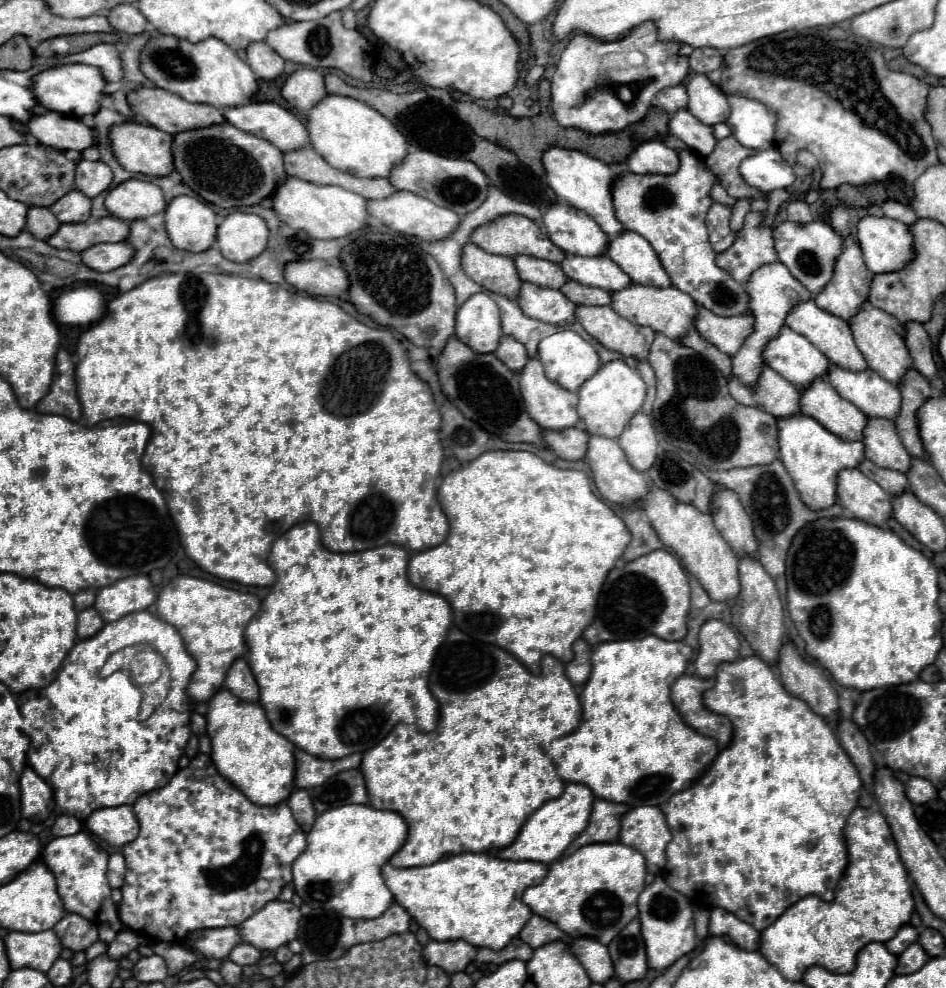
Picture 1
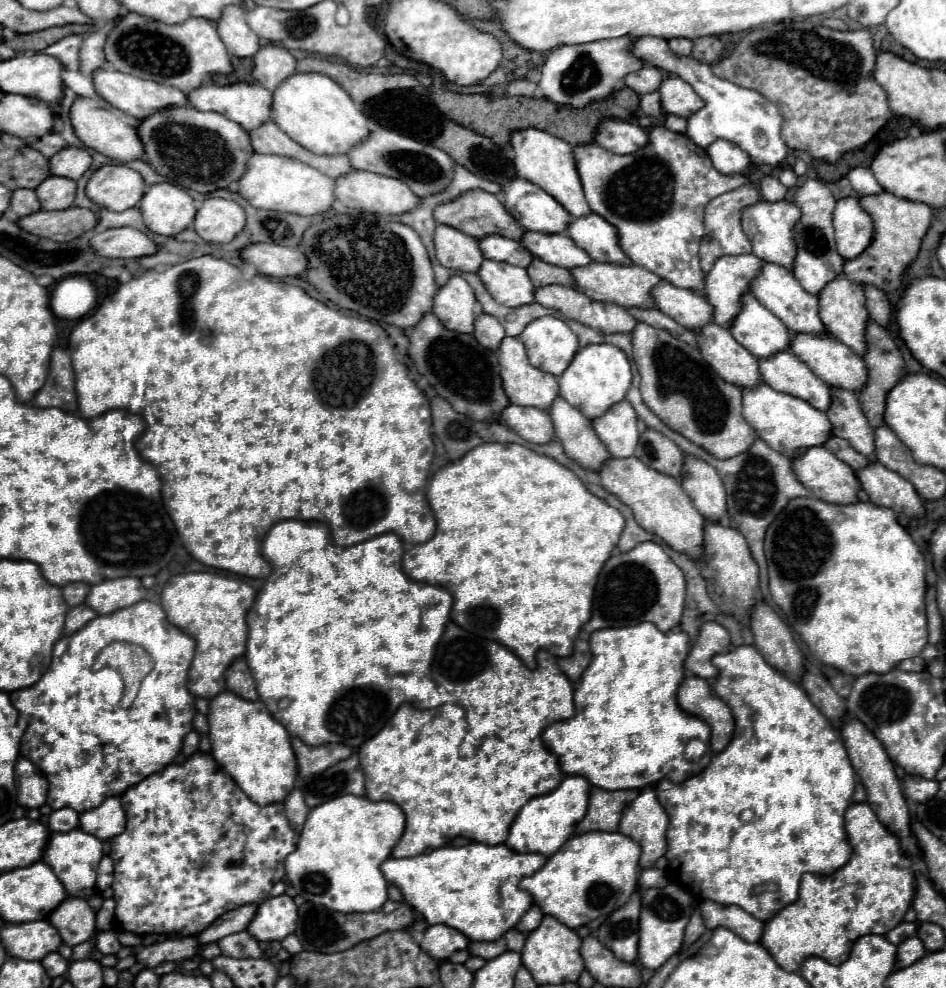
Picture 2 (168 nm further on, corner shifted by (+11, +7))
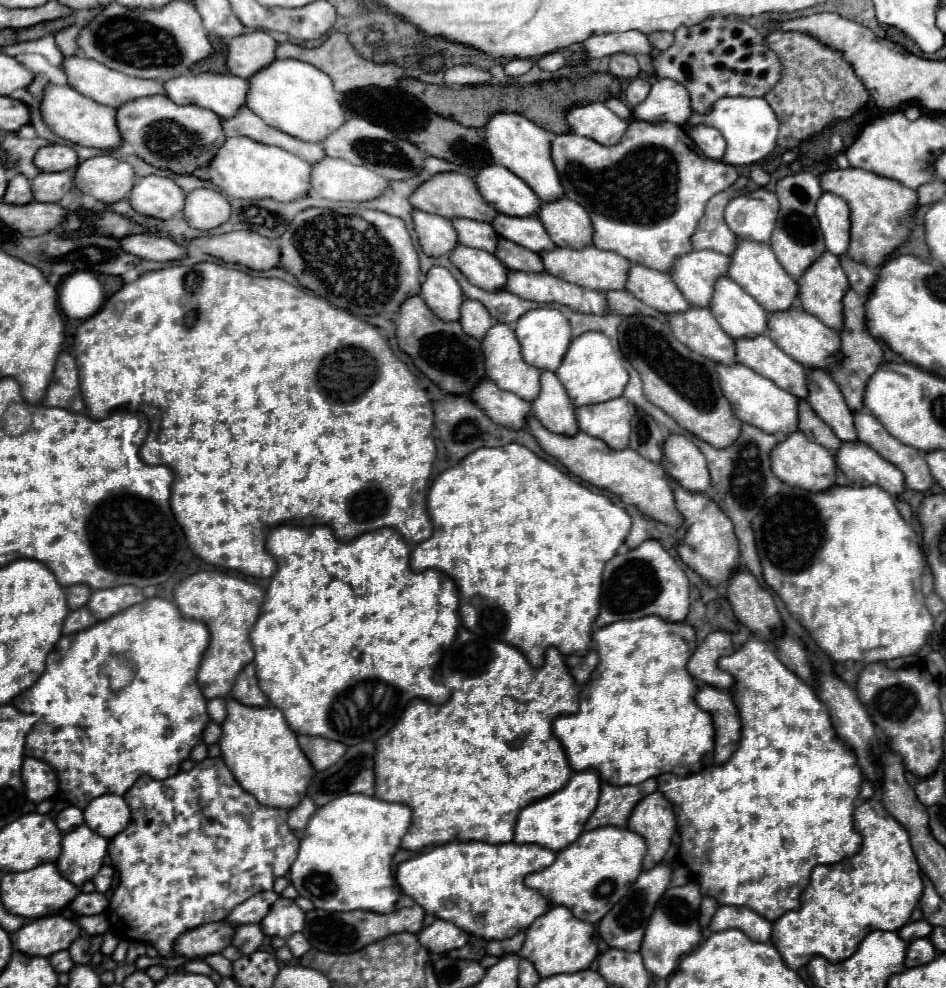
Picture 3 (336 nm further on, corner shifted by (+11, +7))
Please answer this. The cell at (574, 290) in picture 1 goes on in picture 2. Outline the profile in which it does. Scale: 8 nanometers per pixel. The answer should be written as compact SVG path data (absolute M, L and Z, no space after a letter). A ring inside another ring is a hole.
M540 259L532 261L532 265L528 267L528 275L532 279L532 283L536 287L546 287L546 285L564 285L564 287L574 287L576 289L576 281L572 277L572 273L568 269L556 267L556 265L548 265Z

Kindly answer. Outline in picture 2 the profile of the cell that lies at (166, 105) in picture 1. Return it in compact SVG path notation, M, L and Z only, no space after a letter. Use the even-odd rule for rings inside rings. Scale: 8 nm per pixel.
M98 69L94 73L94 87L96 87L96 93L100 97L104 97L110 105L114 105L116 109L120 109L120 111L124 111L124 113L128 113L128 115L132 115L140 121L154 115L156 111L162 111L162 109L190 105L188 95L178 91L178 89L172 89L168 85L160 85L156 81L132 77L128 73L120 73L120 71L114 71L114 69Z

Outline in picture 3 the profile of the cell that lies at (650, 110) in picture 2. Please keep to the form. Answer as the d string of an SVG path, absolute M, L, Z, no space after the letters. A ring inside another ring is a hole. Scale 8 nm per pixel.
M640 77L632 79L632 81L626 85L626 89L624 89L626 103L628 103L628 105L638 105L638 103L644 101L644 97L648 95L648 89L650 89L650 83L648 83L648 81L644 81L644 79L640 79Z

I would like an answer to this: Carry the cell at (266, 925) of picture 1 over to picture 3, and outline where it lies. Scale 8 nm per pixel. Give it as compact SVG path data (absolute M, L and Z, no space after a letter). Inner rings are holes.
M280 897L272 905L272 909L268 911L268 915L260 923L260 927L270 937L276 935L276 937L288 939L290 935L302 931L304 929L304 923L306 923L306 913L292 899Z

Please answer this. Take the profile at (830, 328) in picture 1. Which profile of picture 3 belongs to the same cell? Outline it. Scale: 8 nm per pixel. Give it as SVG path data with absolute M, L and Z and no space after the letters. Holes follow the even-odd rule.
M738 239L738 245L730 255L728 277L750 293L768 313L772 313L772 309L788 309L788 305L794 305L796 301L796 281L776 261L776 255L768 243Z

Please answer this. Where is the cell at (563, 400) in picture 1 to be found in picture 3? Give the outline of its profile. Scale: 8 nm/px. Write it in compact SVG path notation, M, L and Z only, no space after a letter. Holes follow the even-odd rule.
M494 323L484 339L482 339L482 355L484 355L484 369L486 369L486 377L492 379L500 389L516 393L518 397L522 397L524 401L534 401L536 393L540 393L540 369L528 365L522 355L520 355L520 345L518 339L514 335L512 325L506 323Z

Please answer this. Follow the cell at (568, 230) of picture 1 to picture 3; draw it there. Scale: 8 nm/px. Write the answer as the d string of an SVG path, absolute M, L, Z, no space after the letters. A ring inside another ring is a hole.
M484 165L476 175L478 193L498 213L512 217L528 217L538 211L538 197L534 191L512 171L502 165Z

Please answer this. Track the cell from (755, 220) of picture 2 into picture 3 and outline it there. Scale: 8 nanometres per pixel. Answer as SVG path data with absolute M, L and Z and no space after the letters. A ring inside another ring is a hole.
M764 187L730 199L724 211L728 227L750 241L770 241L772 225L776 223L776 195Z

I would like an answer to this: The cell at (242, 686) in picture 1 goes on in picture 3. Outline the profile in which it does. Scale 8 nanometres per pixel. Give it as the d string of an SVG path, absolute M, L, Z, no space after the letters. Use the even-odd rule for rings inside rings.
M252 663L246 665L242 669L242 673L238 675L230 697L244 703L244 705L252 705L252 707L266 707L268 705L268 697L258 687L258 679L256 679L256 671L254 671Z

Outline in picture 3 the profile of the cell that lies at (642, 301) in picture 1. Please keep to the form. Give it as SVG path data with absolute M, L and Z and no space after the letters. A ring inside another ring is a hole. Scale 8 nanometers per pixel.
M594 245L582 247L582 249L568 249L568 247L554 247L550 251L540 251L538 253L544 271L550 275L556 275L568 283L594 289L594 291L612 291L612 289L624 289L624 273L628 273L630 261L620 257L618 253L612 251L602 251L596 249Z

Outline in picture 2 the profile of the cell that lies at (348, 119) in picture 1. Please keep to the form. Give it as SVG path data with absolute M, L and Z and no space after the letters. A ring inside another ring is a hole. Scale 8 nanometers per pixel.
M296 73L284 81L284 85L274 91L272 117L288 137L316 155L346 155L366 141L372 131L372 121L354 105L352 97L348 97L330 77L320 73Z

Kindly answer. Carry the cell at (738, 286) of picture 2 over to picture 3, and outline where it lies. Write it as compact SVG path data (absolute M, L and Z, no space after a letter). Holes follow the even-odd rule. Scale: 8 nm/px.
M690 251L674 259L670 277L690 305L708 307L712 281L726 275L728 255L716 251Z

